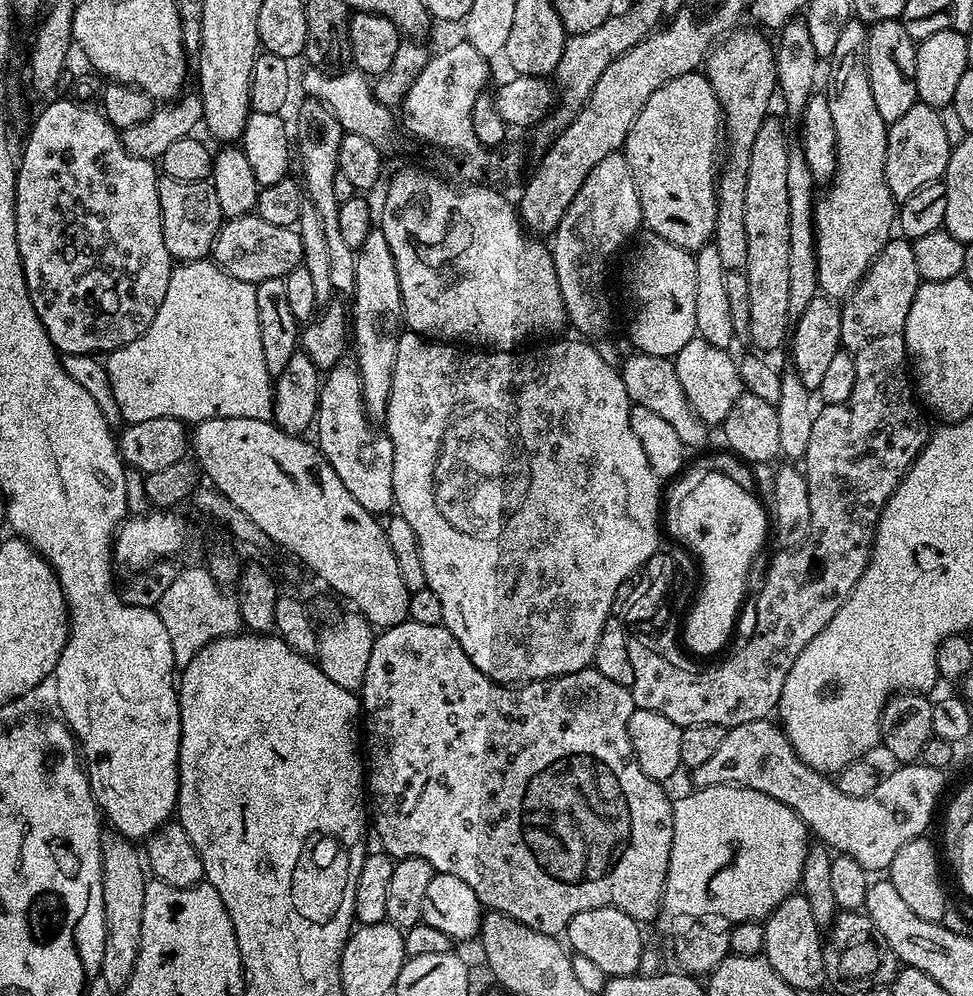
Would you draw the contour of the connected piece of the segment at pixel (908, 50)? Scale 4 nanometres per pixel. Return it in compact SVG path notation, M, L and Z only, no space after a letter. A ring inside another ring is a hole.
M899 18L881 20L868 30L868 73L870 74L870 90L874 93L874 103L878 114L882 114L884 123L889 125L898 122L910 106L917 104L916 99L916 65L917 41L906 34L906 26Z

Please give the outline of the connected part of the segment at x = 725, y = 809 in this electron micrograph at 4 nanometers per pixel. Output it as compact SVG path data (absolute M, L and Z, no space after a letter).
M723 784L722 786L710 786L709 788L696 788L692 790L689 796L682 797L680 801L677 799L672 806L672 821L674 822L674 838L670 846L670 866L664 883L664 903L662 905L665 913L668 912L672 916L720 914L730 920L732 924L741 924L747 920L763 922L787 896L793 895L801 887L804 859L810 845L810 829L800 819L799 814L790 810L790 806L786 806L758 790L738 788L735 784Z

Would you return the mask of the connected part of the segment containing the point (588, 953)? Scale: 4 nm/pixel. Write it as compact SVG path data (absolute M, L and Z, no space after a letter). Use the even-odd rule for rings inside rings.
M617 908L582 910L582 914L570 918L566 944L575 955L591 958L604 971L605 977L635 976L641 971L640 963L644 960L644 936L640 928L641 921Z

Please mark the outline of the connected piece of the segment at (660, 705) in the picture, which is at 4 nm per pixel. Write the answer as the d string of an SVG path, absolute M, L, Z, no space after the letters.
M893 238L886 242L886 246L882 246L882 250L876 255L874 262L868 267L866 274L861 278L860 285L847 296L846 303L840 309L840 317L842 318L842 338L840 339L840 343L843 351L849 352L854 358L854 391L850 393L850 398L846 398L846 402L824 404L821 407L821 412L819 409L812 417L810 442L806 446L806 454L802 461L802 471L810 490L810 514L812 515L810 535L808 536L808 541L801 544L799 548L777 551L777 556L769 562L768 577L765 578L764 585L761 586L760 593L756 596L756 625L752 628L752 637L737 652L729 651L723 657L725 660L721 664L716 664L713 668L705 666L701 672L684 672L684 668L672 668L672 664L668 664L668 660L660 660L660 656L652 656L652 652L644 652L644 647L637 638L629 639L630 662L634 665L634 682L630 691L632 693L632 700L636 703L637 708L654 710L658 714L670 718L670 722L681 726L686 724L717 724L726 730L742 726L742 722L769 719L777 711L780 695L782 694L782 686L786 686L786 674L790 674L790 670L794 666L798 654L802 654L802 650L806 650L809 642L831 622L834 614L838 614L842 602L846 602L850 590L854 590L858 578L862 578L862 574L868 565L868 560L872 557L872 539L876 536L876 523L880 520L880 512L886 506L888 499L894 494L896 487L902 482L904 475L910 470L910 466L916 461L917 454L924 448L924 444L930 435L930 427L928 428L927 422L924 421L925 413L922 411L921 405L914 395L914 384L910 379L908 347L904 341L906 314L910 314L910 302L914 302L914 294L918 294L921 283L922 281L918 274L918 261L914 259L912 241L903 238Z

